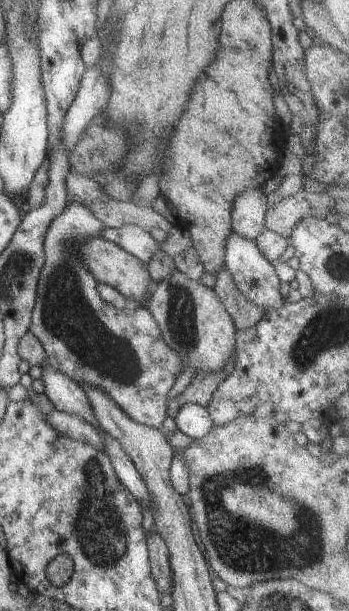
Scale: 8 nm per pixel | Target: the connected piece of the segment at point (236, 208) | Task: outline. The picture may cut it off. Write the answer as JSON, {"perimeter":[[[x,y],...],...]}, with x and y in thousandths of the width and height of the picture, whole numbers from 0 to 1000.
{"perimeter":[[[751,303],[702,309],[665,331],[659,350],[662,378],[693,388],[725,391],[756,375],[756,347],[765,319]]]}

